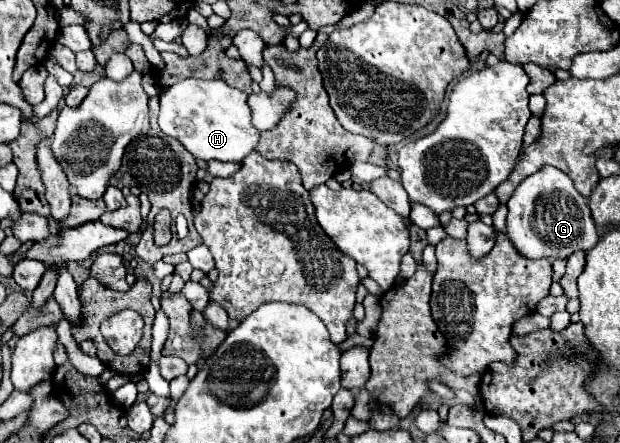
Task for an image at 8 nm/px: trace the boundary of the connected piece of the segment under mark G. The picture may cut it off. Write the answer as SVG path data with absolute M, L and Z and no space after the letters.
M542 166L538 172L524 178L508 200L508 220L506 220L506 236L512 240L516 250L526 258L566 258L576 250L588 250L598 240L598 230L588 208L588 198L584 198L576 188L570 176L554 166Z

